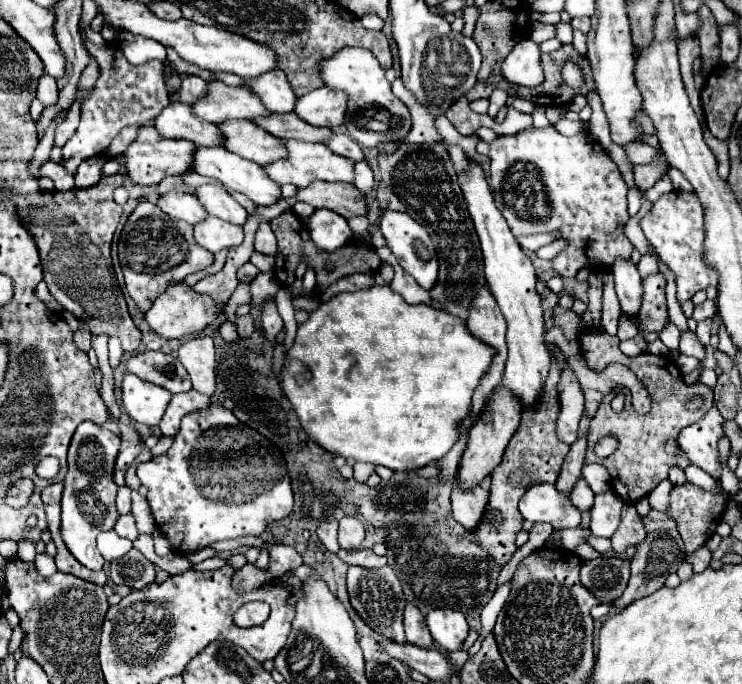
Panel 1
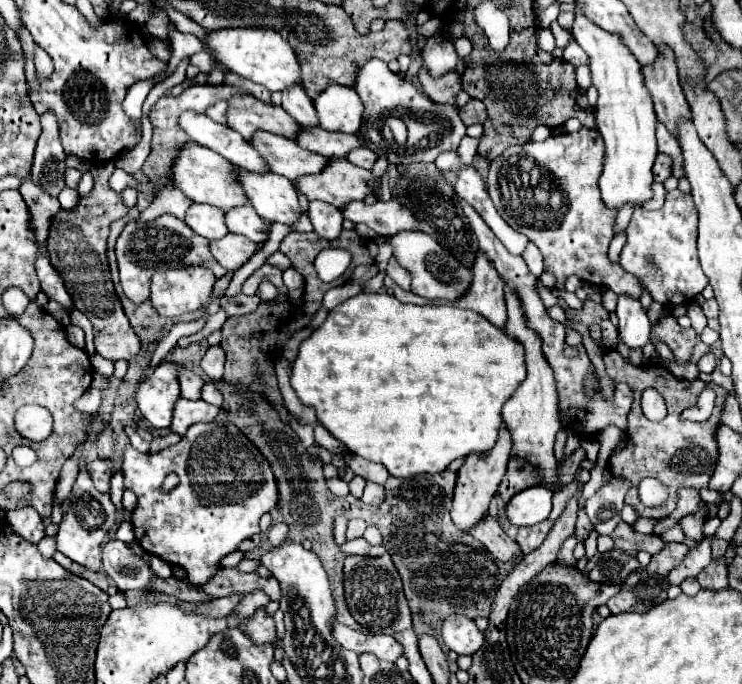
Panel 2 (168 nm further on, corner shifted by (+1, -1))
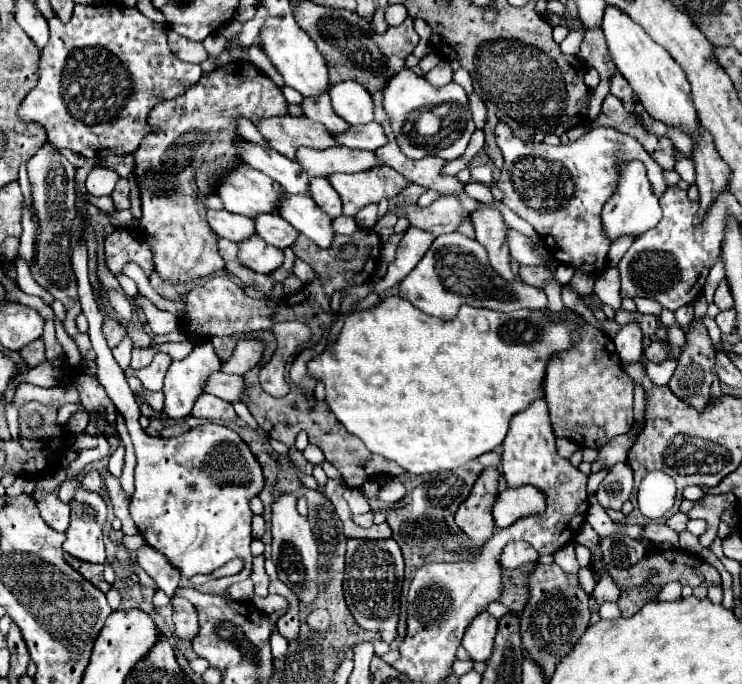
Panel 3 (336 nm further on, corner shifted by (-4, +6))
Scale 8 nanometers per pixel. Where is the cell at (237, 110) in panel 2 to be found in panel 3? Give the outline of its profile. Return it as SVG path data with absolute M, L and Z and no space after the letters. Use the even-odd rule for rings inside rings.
M271 116L259 118L255 122L257 130L263 134L267 144L281 152L283 156L295 160L295 150L299 146L309 146L325 150L335 146L333 136L319 122L309 120L307 116Z

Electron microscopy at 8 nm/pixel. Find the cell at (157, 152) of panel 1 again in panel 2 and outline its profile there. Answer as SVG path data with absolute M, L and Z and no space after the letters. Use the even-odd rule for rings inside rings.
M188 145L180 151L172 169L172 181L176 189L180 189L186 197L190 197L196 203L208 203L222 211L248 205L248 197L242 189L242 183L236 177L236 167L218 153L214 153L212 149L200 145Z

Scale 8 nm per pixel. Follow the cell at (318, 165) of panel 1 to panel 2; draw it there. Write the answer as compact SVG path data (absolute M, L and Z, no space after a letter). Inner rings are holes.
M330 159L330 169L320 175L306 175L298 181L298 193L304 193L310 201L320 199L338 209L344 209L352 201L364 201L374 193L374 177L366 169L350 165L350 161Z

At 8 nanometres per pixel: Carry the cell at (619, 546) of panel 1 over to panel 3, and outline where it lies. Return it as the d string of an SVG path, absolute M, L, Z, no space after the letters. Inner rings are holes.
M647 524L643 528L641 536L643 536L643 540L649 540L663 550L677 550L679 548L677 534L667 524Z

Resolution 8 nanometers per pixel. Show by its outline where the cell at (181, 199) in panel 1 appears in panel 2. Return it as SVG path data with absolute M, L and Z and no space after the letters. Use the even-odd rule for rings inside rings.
M194 203L186 213L186 225L190 225L198 235L216 241L220 237L226 237L230 231L224 221L224 213L220 209L214 209L210 205Z

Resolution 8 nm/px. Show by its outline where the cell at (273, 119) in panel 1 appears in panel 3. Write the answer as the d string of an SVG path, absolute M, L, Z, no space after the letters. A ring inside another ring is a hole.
M369 122L363 126L351 126L343 134L333 134L339 146L361 148L361 150L377 150L387 144L383 128L377 122Z

